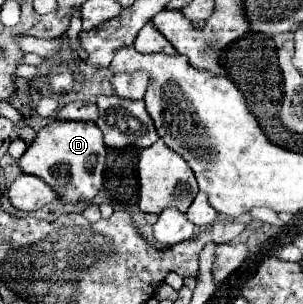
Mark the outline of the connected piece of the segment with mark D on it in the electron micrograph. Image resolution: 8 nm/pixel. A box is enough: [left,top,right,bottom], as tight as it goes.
[19,121,107,205]

